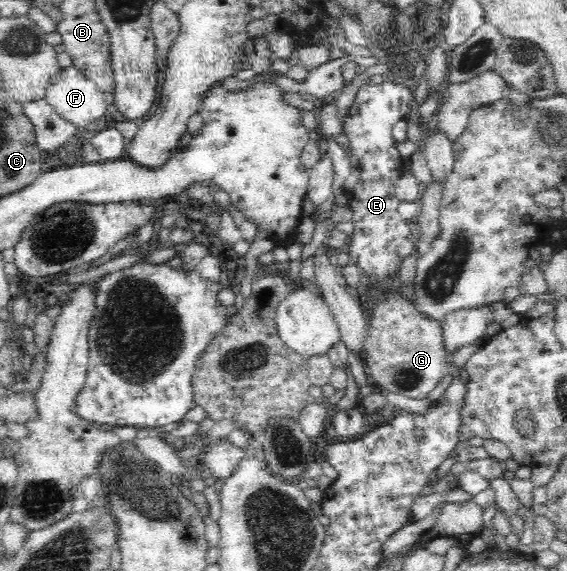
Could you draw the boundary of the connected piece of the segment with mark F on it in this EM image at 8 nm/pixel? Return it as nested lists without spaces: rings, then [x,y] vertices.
[[[74,65],[61,68],[50,87],[46,90],[44,98],[62,119],[72,122],[81,130],[86,129],[86,125],[90,125],[92,121],[103,119],[106,107],[108,107],[108,103],[106,103],[99,87],[92,80],[86,78],[86,74]]]

